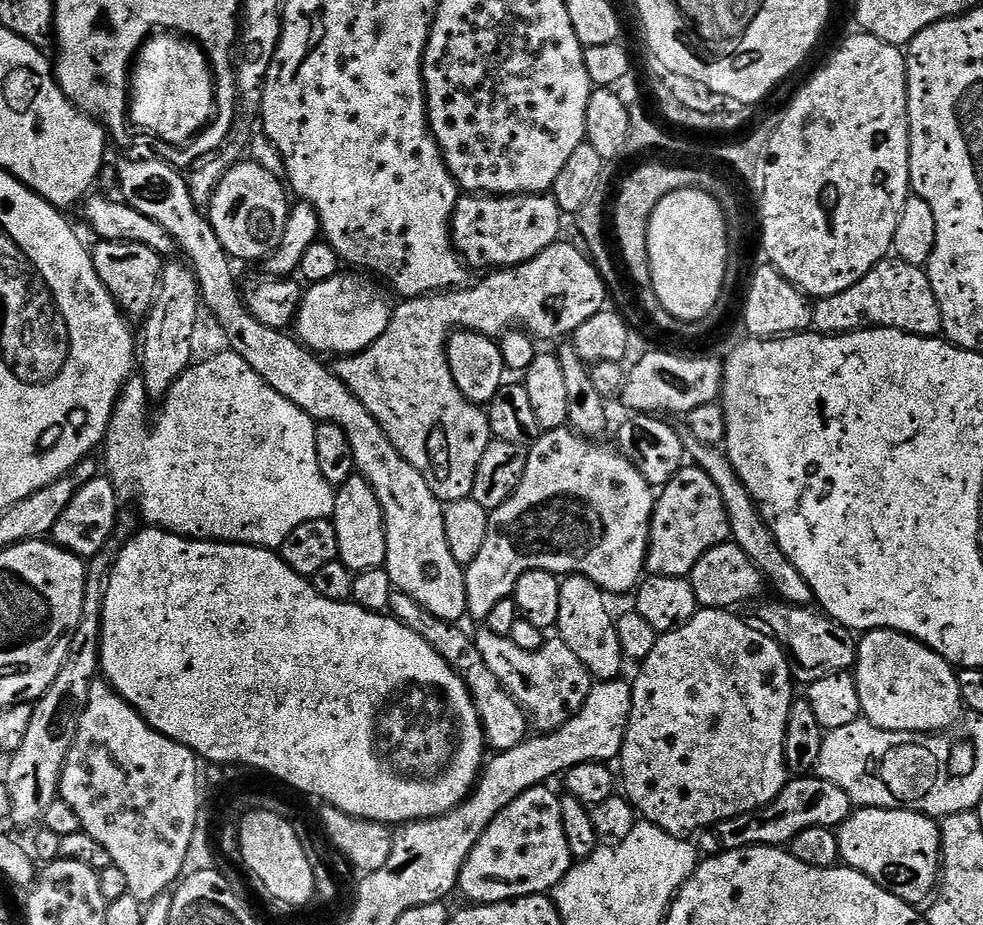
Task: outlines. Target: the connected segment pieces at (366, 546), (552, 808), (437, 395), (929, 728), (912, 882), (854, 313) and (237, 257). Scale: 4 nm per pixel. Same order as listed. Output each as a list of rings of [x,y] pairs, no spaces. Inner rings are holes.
[[[354,474],[336,488],[334,514],[330,519],[338,534],[338,550],[340,551],[338,559],[353,574],[384,567],[386,530],[382,506],[372,487],[364,481],[363,476]]]
[[[551,787],[531,788],[522,793],[510,806],[496,815],[494,822],[478,838],[474,850],[466,858],[460,871],[459,891],[464,891],[465,901],[473,905],[500,904],[504,900],[517,900],[523,896],[538,896],[551,893],[556,884],[572,869],[574,863],[570,842],[566,842],[566,830],[562,826],[560,796],[551,792]]]
[[[557,242],[524,264],[489,271],[488,277],[477,284],[472,282],[462,288],[450,288],[447,292],[431,292],[428,296],[401,299],[400,305],[392,308],[389,325],[377,341],[368,349],[352,355],[341,355],[335,361],[336,376],[346,382],[354,398],[358,398],[358,402],[362,402],[362,406],[366,406],[370,415],[380,423],[390,442],[394,442],[398,454],[402,454],[402,458],[406,458],[414,470],[424,475],[430,490],[434,490],[440,501],[451,502],[471,497],[478,462],[482,462],[482,454],[486,454],[486,446],[494,438],[488,425],[488,413],[483,407],[460,408],[462,397],[458,386],[454,386],[448,365],[448,337],[457,330],[463,330],[500,338],[520,325],[534,334],[537,341],[560,342],[571,337],[578,326],[582,326],[582,322],[605,311],[607,304],[604,303],[610,300],[610,289],[599,270],[585,253],[584,256],[574,245]],[[532,299],[537,300],[537,316],[528,312],[528,300]]]
[[[877,628],[859,637],[854,669],[863,719],[891,732],[946,732],[965,711],[957,669],[913,636]]]
[[[857,807],[848,817],[847,822],[840,825],[838,835],[841,861],[847,867],[866,874],[878,886],[882,886],[890,894],[902,898],[907,904],[923,905],[923,900],[927,901],[937,891],[942,871],[942,849],[940,824],[933,817],[924,816],[920,812],[911,812],[905,808]]]
[[[885,258],[875,264],[870,274],[850,286],[850,290],[819,297],[812,304],[812,328],[829,336],[859,332],[866,328],[893,328],[915,336],[936,338],[941,335],[943,326],[942,310],[930,286],[927,271],[895,258]]]
[[[255,162],[238,163],[225,174],[212,195],[211,204],[207,205],[206,215],[212,223],[214,234],[218,234],[218,242],[222,242],[233,261],[267,261],[282,242],[286,230],[290,211],[290,199],[288,200],[287,195],[289,193],[286,191],[285,181],[274,178],[270,170]]]

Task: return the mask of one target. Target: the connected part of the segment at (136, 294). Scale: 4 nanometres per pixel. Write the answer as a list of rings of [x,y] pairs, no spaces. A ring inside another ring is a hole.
[[[100,240],[97,248],[91,249],[94,270],[106,286],[106,290],[120,307],[120,311],[129,318],[147,317],[156,305],[156,296],[160,292],[160,275],[164,273],[165,261],[150,246],[138,242],[110,242]]]

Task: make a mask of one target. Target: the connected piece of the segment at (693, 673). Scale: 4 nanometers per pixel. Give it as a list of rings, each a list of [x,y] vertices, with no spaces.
[[[705,608],[697,611],[696,615],[690,617],[683,626],[675,628],[672,632],[665,632],[657,639],[654,650],[650,650],[650,658],[642,661],[639,665],[640,673],[637,674],[636,680],[631,681],[630,722],[618,757],[622,792],[643,819],[649,820],[651,824],[656,824],[662,830],[675,836],[688,838],[693,835],[691,832],[696,832],[699,828],[711,829],[721,824],[723,820],[729,820],[747,812],[757,812],[759,808],[765,808],[784,789],[790,779],[788,767],[784,764],[784,739],[794,699],[794,693],[792,693],[794,681],[792,672],[788,668],[788,659],[784,657],[784,652],[777,640],[771,640],[766,634],[754,630],[748,625],[747,619],[740,617],[739,620],[736,614],[735,611],[723,608]]]

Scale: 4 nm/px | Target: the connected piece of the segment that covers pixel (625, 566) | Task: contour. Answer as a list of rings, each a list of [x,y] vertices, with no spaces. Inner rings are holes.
[[[565,426],[553,432],[544,432],[540,439],[528,448],[526,474],[522,474],[522,482],[518,482],[518,490],[514,490],[514,494],[510,494],[510,498],[506,498],[506,502],[502,502],[502,506],[495,508],[489,515],[486,542],[482,542],[482,550],[478,550],[478,558],[474,558],[474,562],[470,562],[466,566],[464,581],[466,582],[468,616],[471,619],[480,620],[480,622],[487,621],[490,610],[494,610],[494,606],[498,606],[498,602],[509,599],[516,588],[518,578],[522,578],[522,574],[530,570],[546,570],[550,574],[561,578],[566,576],[585,576],[590,578],[590,582],[594,582],[605,594],[628,591],[628,593],[631,593],[639,585],[645,575],[648,562],[652,512],[656,509],[657,493],[654,491],[653,485],[648,484],[646,478],[642,478],[642,474],[629,462],[623,452],[615,447],[612,447],[613,449],[603,448],[602,444],[595,439],[581,436],[580,433]]]

